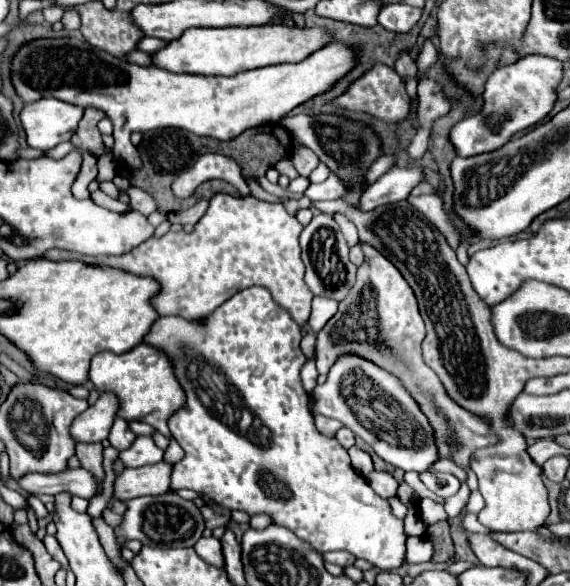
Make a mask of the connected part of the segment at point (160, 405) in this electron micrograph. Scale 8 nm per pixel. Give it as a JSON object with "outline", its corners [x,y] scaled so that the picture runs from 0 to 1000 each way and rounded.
{"outline":[[[246,585],[225,602],[204,606],[196,599],[179,599],[161,613],[158,623],[158,650],[168,657],[172,667],[196,667],[211,677],[211,701],[207,712],[221,718],[249,718],[298,746],[295,715],[323,695],[323,664],[316,660],[305,633],[302,616],[274,592],[260,585]]]}

